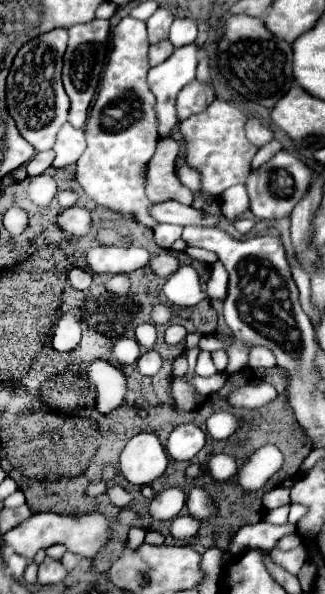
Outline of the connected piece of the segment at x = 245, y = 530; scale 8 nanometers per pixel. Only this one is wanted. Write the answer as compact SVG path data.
M261 520L257 524L245 524L233 534L233 538L229 542L229 552L231 554L243 554L249 548L271 550L279 538L293 534L293 532L295 532L295 528L291 524L275 526L275 524L269 524L265 520Z

